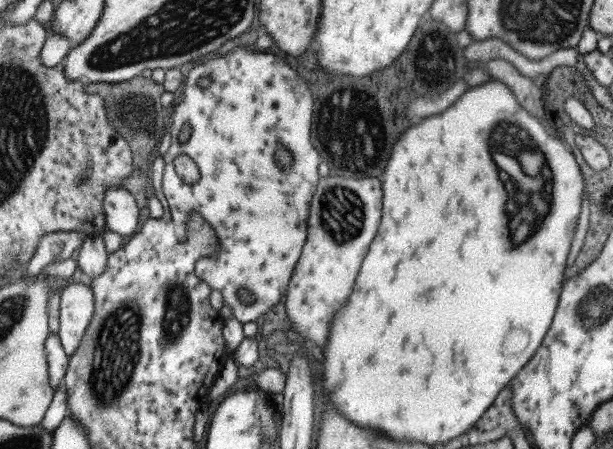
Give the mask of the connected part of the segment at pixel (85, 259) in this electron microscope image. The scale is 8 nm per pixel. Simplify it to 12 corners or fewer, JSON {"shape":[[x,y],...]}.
{"shape":[[102,234],[78,249],[78,265],[92,279],[106,270],[109,252]]}

